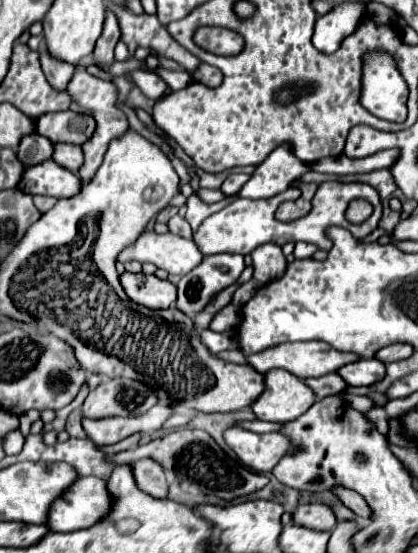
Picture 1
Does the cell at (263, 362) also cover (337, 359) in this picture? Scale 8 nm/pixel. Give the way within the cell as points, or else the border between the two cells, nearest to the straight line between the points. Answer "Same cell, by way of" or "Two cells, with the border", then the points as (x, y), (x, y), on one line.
Same cell, by way of (300, 361)

